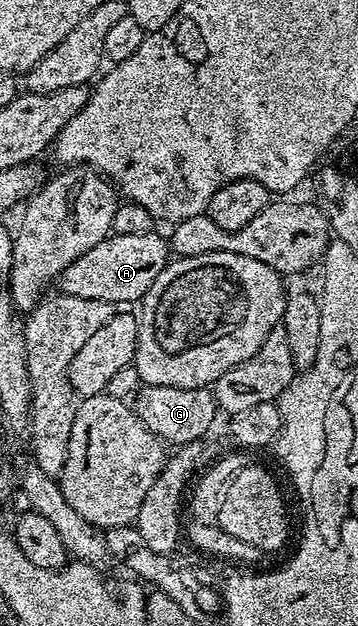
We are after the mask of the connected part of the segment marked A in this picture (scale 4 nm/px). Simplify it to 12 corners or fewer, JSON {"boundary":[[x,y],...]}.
{"boundary":[[156,230],[110,234],[61,274],[67,295],[144,299],[171,259]]}

